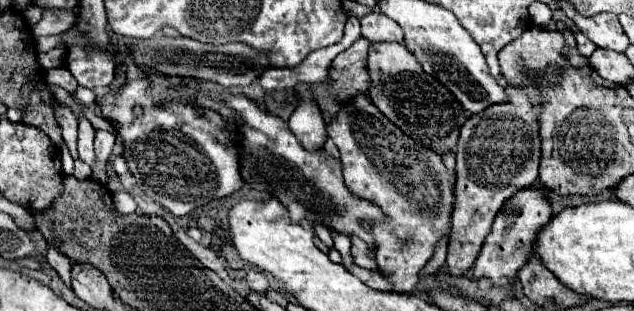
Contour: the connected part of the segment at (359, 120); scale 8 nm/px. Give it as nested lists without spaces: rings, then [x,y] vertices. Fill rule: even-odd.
[[[365,94],[343,102],[337,114],[325,122],[325,128],[341,152],[343,176],[349,190],[359,198],[379,204],[387,216],[383,224],[375,222],[371,226],[377,244],[379,274],[391,282],[393,292],[411,292],[415,288],[415,274],[427,264],[439,236],[449,228],[453,190],[443,160],[403,134]]]

